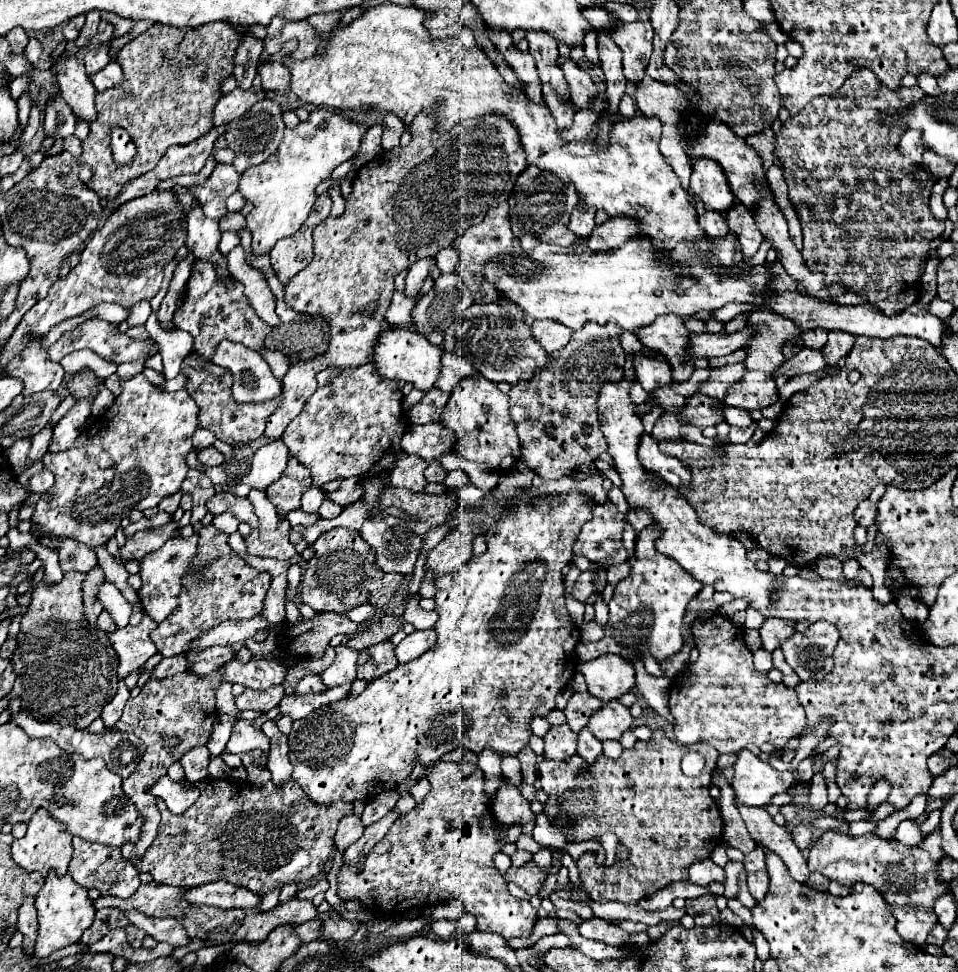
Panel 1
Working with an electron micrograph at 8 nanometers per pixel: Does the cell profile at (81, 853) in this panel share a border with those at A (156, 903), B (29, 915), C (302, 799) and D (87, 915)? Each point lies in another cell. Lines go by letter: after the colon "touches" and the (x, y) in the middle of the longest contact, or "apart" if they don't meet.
A: touches (121, 897)
B: apart
C: touches (135, 867)
D: touches (77, 881)

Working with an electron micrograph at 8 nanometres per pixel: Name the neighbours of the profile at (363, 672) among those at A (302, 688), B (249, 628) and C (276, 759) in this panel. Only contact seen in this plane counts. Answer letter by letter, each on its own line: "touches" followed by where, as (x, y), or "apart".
A: apart
B: apart
C: apart

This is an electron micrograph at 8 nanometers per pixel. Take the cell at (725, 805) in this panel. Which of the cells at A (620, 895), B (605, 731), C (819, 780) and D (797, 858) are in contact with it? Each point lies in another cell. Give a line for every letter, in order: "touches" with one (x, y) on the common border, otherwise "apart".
A: touches (722, 820)
B: apart
C: apart
D: touches (744, 823)

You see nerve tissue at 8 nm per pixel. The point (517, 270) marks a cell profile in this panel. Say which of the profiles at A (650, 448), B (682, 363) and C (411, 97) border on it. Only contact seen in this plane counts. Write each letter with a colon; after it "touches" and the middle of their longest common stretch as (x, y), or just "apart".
A: apart
B: touches (660, 316)
C: touches (697, 242)

